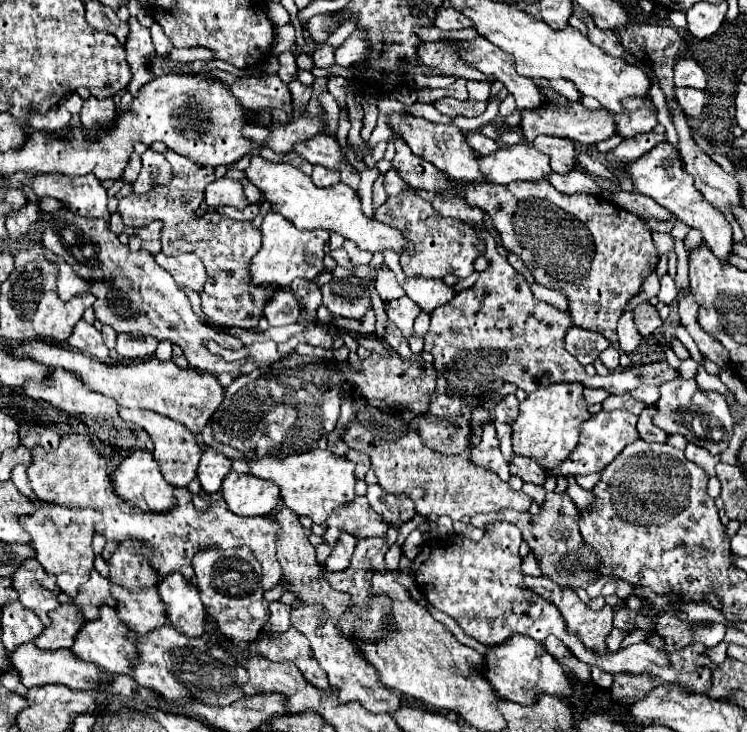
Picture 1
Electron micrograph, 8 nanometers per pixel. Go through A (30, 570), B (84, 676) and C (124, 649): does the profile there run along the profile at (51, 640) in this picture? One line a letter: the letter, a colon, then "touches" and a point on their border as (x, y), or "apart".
A: touches (49, 616)
B: touches (49, 649)
C: touches (76, 633)

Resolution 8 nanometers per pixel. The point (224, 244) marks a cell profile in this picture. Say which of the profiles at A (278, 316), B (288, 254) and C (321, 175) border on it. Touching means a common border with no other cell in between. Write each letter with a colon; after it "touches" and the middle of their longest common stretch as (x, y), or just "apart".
A: touches (268, 302)
B: touches (251, 262)
C: apart

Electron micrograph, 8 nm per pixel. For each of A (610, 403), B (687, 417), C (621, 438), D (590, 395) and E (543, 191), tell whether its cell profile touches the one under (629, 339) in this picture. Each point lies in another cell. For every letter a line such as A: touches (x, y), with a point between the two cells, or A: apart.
A: apart
B: apart
C: apart
D: apart
E: touches (616, 330)

